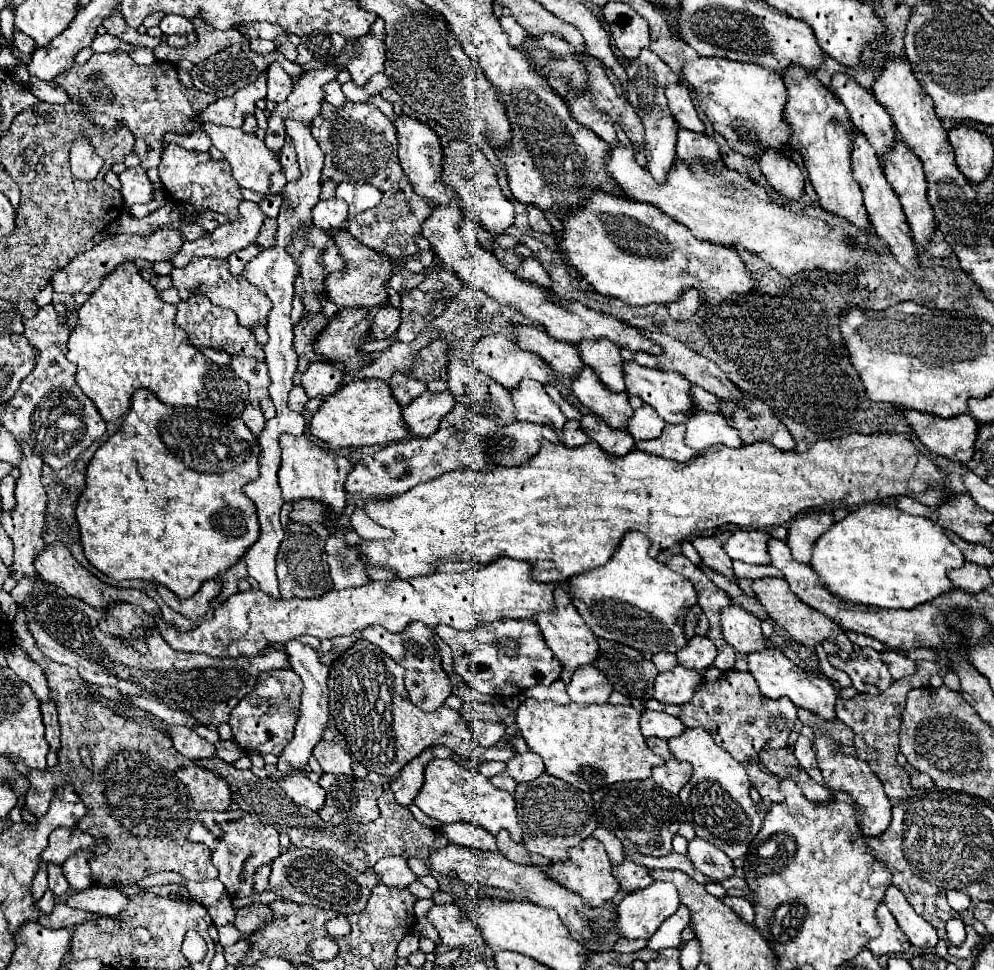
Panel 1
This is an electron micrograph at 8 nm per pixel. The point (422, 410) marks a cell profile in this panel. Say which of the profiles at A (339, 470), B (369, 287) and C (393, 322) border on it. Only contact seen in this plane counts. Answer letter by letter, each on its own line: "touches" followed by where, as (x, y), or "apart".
A: apart
B: apart
C: apart

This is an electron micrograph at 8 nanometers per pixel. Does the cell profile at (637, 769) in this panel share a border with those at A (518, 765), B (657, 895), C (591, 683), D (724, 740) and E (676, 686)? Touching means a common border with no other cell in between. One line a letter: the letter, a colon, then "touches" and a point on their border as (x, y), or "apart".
A: touches (541, 758)
B: apart
C: touches (589, 704)
D: apart
E: apart

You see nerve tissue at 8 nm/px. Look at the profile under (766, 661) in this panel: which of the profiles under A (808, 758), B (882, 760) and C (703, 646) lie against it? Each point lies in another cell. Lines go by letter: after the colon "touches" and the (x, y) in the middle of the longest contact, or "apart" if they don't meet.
A: apart
B: touches (835, 708)
C: apart

